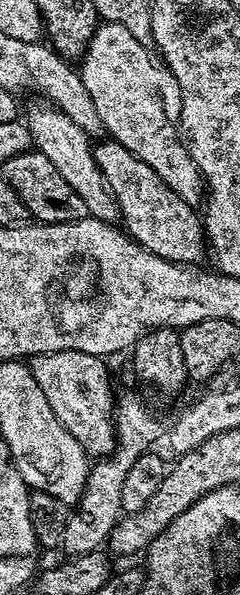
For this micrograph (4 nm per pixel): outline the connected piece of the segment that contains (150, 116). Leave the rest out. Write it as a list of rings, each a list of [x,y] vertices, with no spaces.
[[[102,22],[94,32],[86,55],[81,57],[80,71],[84,86],[88,89],[88,98],[92,98],[96,114],[100,114],[105,135],[120,146],[124,146],[124,150],[132,150],[132,154],[136,154],[140,162],[148,162],[148,166],[152,166],[152,170],[156,170],[156,174],[160,174],[160,178],[164,178],[164,182],[168,182],[168,186],[172,186],[172,190],[180,194],[184,202],[195,206],[201,205],[204,200],[202,175],[190,156],[189,147],[174,137],[174,124],[176,128],[182,119],[180,86],[161,59],[147,45],[142,44],[132,34],[128,34],[124,26]]]

